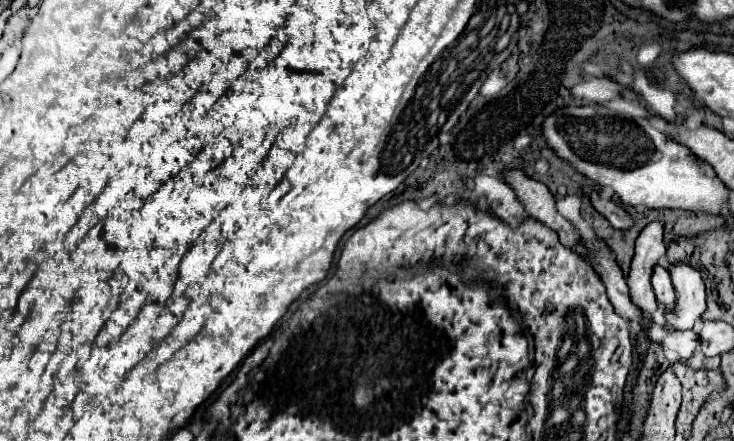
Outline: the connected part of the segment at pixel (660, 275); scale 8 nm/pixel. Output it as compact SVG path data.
M656 265L654 267L654 273L652 273L652 287L654 287L654 293L656 293L656 299L658 303L662 305L668 305L672 307L676 303L676 289L670 281L670 273L668 269Z

